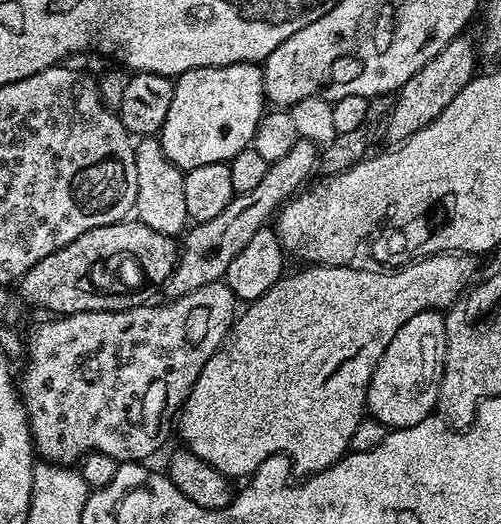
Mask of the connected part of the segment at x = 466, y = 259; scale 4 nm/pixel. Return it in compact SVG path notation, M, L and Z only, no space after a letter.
M453 252L451 254L432 254L429 258L418 258L399 268L364 268L368 270L359 270L359 265L356 264L351 266L326 266L323 264L312 264L307 268L300 268L304 270L298 271L297 274L289 273L287 276L278 279L270 288L270 292L266 292L258 300L249 302L243 307L242 313L235 319L235 321L233 321L232 327L228 329L228 335L224 337L223 344L214 352L214 356L210 356L210 360L206 360L206 368L202 368L202 372L198 376L198 380L190 392L190 396L184 401L183 407L178 415L178 423L180 422L180 438L184 441L181 443L183 443L186 449L193 453L194 456L198 456L201 460L205 461L206 464L212 465L218 472L224 474L229 480L236 480L236 478L240 478L239 480L247 479L262 464L262 460L266 460L275 454L284 454L287 456L291 469L295 471L295 473L297 470L297 472L300 473L300 476L311 476L317 474L319 470L330 468L335 462L337 462L337 460L339 460L339 458L343 458L345 454L349 453L354 432L358 428L358 424L364 421L366 417L368 385L374 376L374 368L378 368L378 360L382 360L382 352L386 352L386 348L390 344L390 340L394 340L394 336L398 332L398 328L402 328L402 324L406 324L406 320L410 320L410 316L418 316L418 312L426 312L427 310L443 311L445 308L451 306L465 290L469 289L470 283L473 281L472 262L474 262L473 255Z

